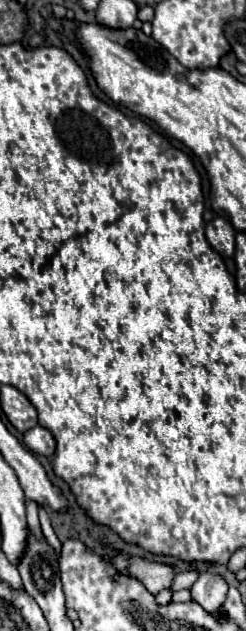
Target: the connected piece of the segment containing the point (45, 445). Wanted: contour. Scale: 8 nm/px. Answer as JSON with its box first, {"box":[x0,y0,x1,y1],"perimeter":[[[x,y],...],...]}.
{"box":[24,427,56,457],"perimeter":[[[34,427],[34,429],[28,429],[24,433],[24,443],[30,451],[38,453],[38,455],[48,455],[52,457],[56,453],[56,441],[52,437],[52,433],[44,427]]]}

